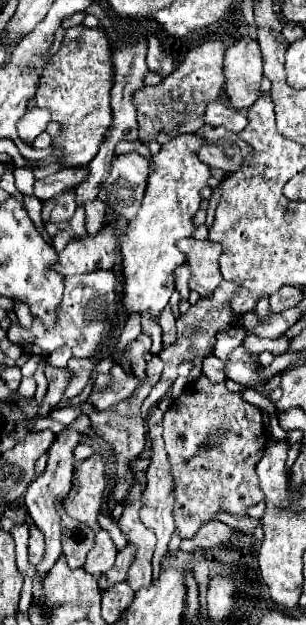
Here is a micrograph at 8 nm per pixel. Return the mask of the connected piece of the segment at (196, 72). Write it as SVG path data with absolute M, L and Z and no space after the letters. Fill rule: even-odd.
M205 41L197 47L193 47L183 63L167 75L159 85L155 87L143 87L135 93L133 101L137 107L137 121L139 121L139 139L145 141L157 141L165 143L175 135L181 133L193 133L203 125L203 115L205 107L209 101L217 99L225 73L223 73L223 55L227 51L227 45L221 41ZM195 89L195 92L193 92Z

